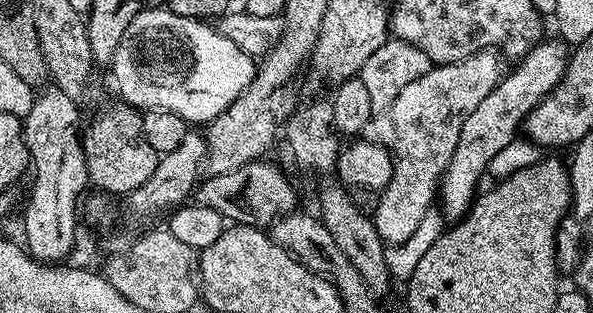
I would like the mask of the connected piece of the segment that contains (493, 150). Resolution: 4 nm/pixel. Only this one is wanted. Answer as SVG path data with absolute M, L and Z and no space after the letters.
M543 39L527 56L521 57L517 63L518 69L515 72L514 69L507 71L492 94L488 94L488 98L484 98L484 102L480 102L480 106L476 106L472 114L468 114L460 142L456 142L456 154L452 154L452 162L448 162L446 172L436 189L437 203L442 203L441 215L447 221L457 222L470 211L479 191L478 183L481 182L482 175L487 175L492 158L496 158L496 154L500 154L500 150L504 150L504 146L508 146L508 142L519 135L528 113L558 85L566 72L567 45L561 39L553 39Z

